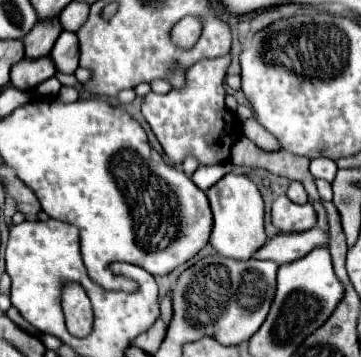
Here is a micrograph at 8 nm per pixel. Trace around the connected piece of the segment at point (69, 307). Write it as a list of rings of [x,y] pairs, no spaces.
[[[67,282],[61,290],[63,314],[67,330],[73,336],[87,336],[91,332],[91,302],[77,282]]]

